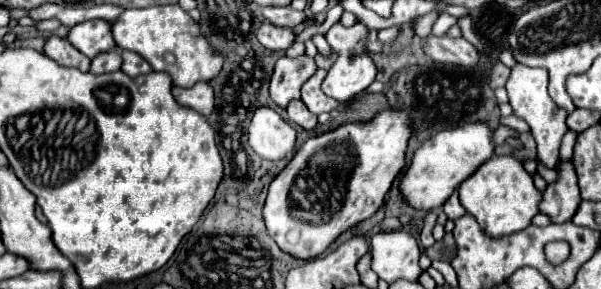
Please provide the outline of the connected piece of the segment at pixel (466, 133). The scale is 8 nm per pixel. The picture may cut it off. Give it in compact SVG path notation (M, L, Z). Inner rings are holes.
M484 123L462 125L458 129L446 129L442 133L436 133L432 139L428 139L422 147L416 149L410 165L400 177L398 189L402 201L418 211L442 207L450 197L450 193L460 185L460 181L470 177L478 169L478 165L488 161L492 155L494 155L492 133Z

